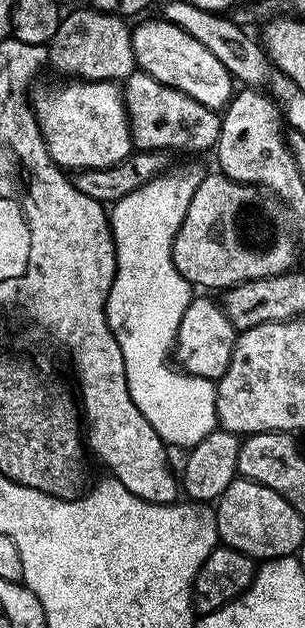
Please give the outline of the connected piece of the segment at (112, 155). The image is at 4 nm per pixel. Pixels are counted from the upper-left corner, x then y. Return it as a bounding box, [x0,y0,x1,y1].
[32,80,130,168]

